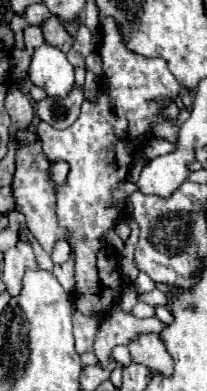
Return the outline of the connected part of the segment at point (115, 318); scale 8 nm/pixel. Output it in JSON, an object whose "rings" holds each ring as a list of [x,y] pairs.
{"rings":[[[114,306],[106,320],[102,322],[98,330],[98,338],[94,344],[94,352],[100,360],[100,368],[108,368],[108,358],[112,354],[112,348],[118,344],[130,344],[140,334],[162,334],[166,324],[162,324],[158,318],[136,318],[132,314],[124,314],[120,306]]]}

